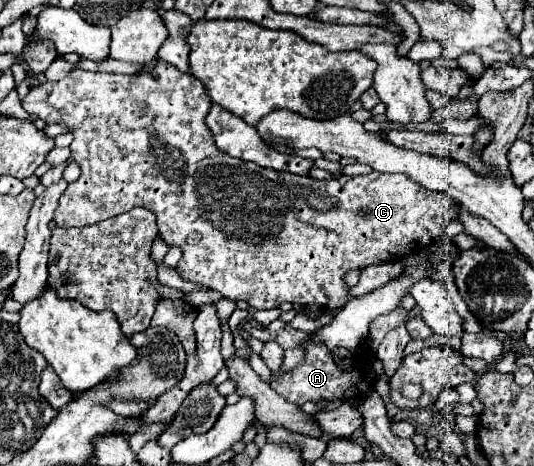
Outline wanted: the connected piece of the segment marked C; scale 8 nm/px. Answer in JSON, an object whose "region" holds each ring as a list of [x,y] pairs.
{"region":[[[159,61],[157,67],[151,73],[141,73],[141,75],[119,75],[119,73],[91,73],[83,69],[75,69],[69,79],[62,79],[57,82],[46,81],[29,91],[29,95],[23,99],[23,107],[29,115],[35,115],[43,119],[45,123],[57,123],[69,127],[69,133],[73,133],[73,143],[69,145],[71,149],[71,159],[81,167],[81,177],[71,183],[65,193],[59,197],[59,205],[55,209],[55,223],[59,227],[83,227],[91,223],[99,223],[103,219],[111,219],[119,213],[131,211],[133,207],[145,207],[155,213],[157,225],[159,225],[159,235],[169,243],[169,245],[179,245],[183,249],[183,257],[177,263],[179,271],[187,279],[195,279],[197,283],[203,283],[205,287],[219,291],[223,297],[233,299],[233,301],[247,301],[249,307],[255,309],[273,309],[279,307],[281,303],[297,303],[297,305],[321,305],[329,309],[341,309],[349,301],[349,287],[345,285],[345,275],[349,271],[361,271],[363,267],[369,265],[379,265],[379,263],[393,263],[399,261],[407,255],[419,253],[423,247],[431,245],[439,235],[443,235],[443,229],[449,221],[457,217],[455,211],[451,211],[453,199],[449,195],[443,195],[439,191],[429,191],[419,187],[415,181],[411,181],[405,175],[387,175],[387,173],[369,173],[369,175],[357,175],[357,177],[331,177],[331,179],[313,179],[313,177],[303,177],[303,175],[291,175],[275,169],[265,169],[255,163],[247,163],[243,159],[235,159],[215,147],[213,135],[205,125],[207,111],[211,107],[211,99],[207,99],[207,91],[203,83],[199,83],[193,75],[179,71],[175,65],[169,65],[165,61]]]}

